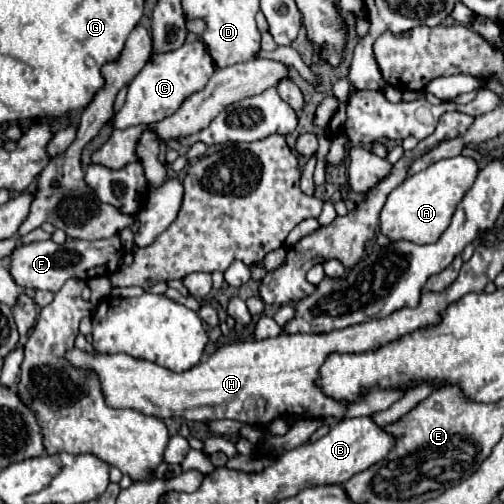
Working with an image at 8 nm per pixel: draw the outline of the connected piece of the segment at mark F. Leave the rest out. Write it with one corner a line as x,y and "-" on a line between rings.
111,236
105,240
75,240
67,238
65,244
55,244
53,240
47,242
31,242
21,244
11,254
11,268
9,274
21,288
33,288
33,290
51,290
59,292
61,286
69,278
79,280
91,280
99,276
111,276
111,262
115,260
115,270
119,268
123,258
123,248
119,242
119,236

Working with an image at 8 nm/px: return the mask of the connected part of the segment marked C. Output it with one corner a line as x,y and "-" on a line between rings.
189,42
175,52
151,56
147,66
131,80
127,100
123,108
115,114
113,126
123,130
137,124
153,124
171,116
181,106
181,102
191,96
191,92
197,92
207,84
213,70
215,62
203,42

